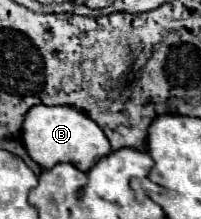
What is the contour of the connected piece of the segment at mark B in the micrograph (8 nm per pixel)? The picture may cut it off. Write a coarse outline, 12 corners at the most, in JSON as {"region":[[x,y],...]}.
{"region":[[68,105],[28,111],[22,141],[42,167],[84,173],[112,149]]}

